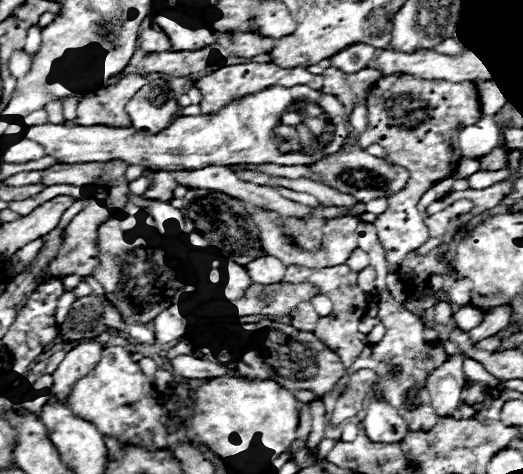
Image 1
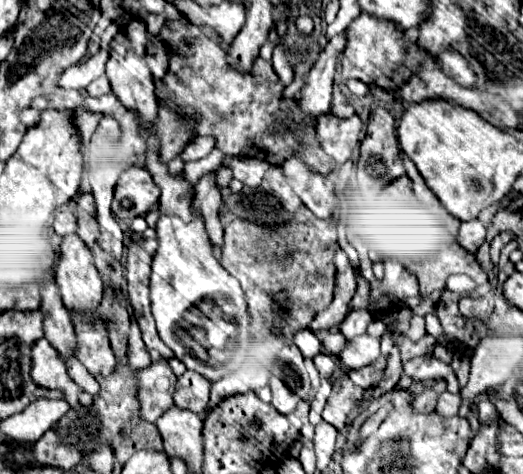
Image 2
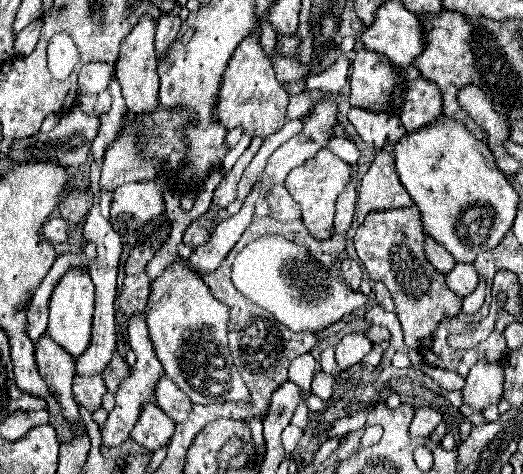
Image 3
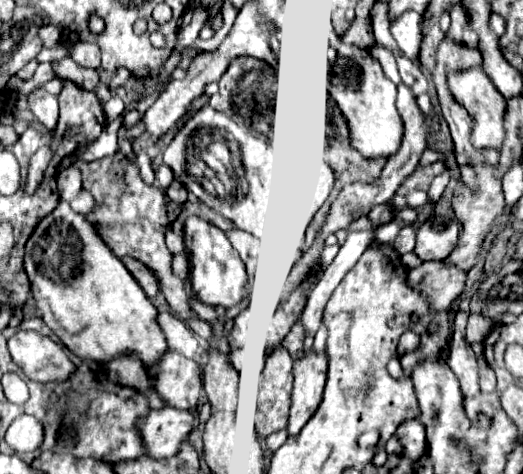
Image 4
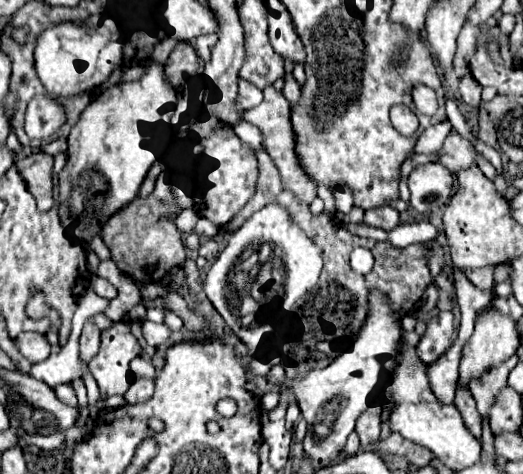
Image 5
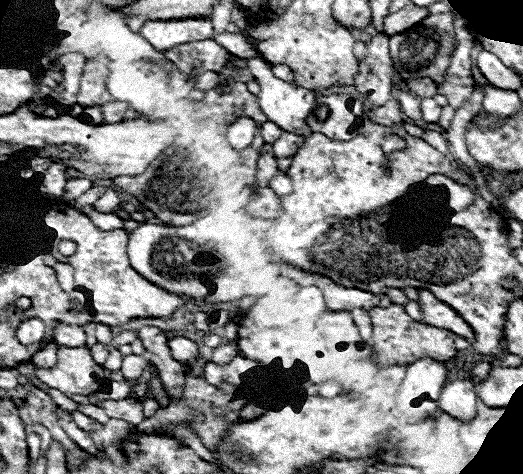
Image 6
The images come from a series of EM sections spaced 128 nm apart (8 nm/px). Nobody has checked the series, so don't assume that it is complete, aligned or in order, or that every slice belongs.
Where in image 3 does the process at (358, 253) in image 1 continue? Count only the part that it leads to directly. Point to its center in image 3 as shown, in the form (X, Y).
(350, 351)

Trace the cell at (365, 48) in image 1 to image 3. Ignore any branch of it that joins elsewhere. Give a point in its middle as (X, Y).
(134, 391)

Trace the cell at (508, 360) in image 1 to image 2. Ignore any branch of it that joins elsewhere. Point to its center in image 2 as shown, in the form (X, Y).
(511, 443)

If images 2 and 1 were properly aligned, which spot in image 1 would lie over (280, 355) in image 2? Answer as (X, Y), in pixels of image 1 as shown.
(356, 185)

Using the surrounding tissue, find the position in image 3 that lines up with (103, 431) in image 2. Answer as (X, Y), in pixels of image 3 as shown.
(82, 440)

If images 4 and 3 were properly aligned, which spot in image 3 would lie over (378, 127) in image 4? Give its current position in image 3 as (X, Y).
(184, 326)

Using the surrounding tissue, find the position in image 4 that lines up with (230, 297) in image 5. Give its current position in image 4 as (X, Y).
(187, 147)

